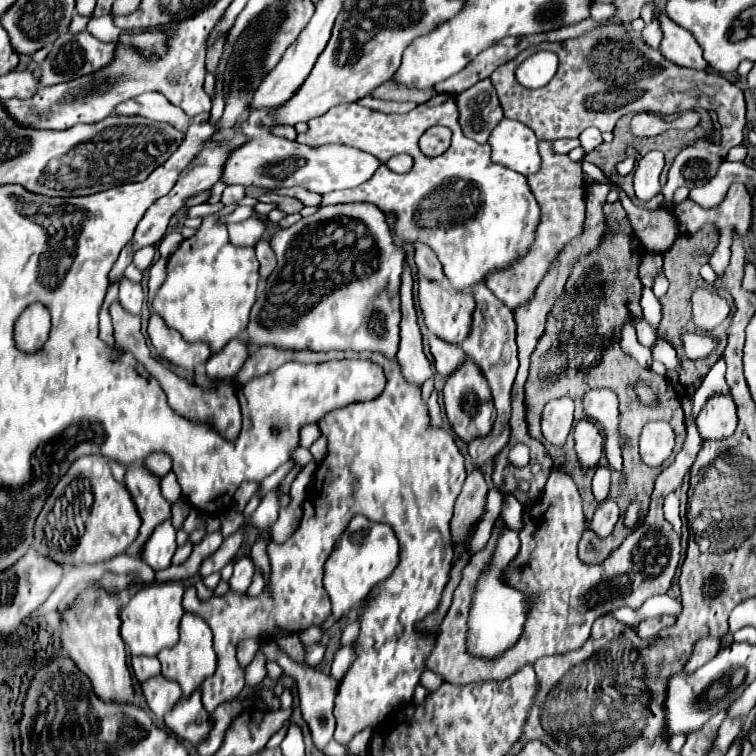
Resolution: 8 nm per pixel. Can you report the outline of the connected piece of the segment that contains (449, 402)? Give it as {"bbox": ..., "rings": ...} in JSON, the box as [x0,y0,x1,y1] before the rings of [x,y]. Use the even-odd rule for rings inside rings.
{"bbox":[443,360,497,444],"rings":[[[465,360],[465,366],[461,370],[457,370],[457,374],[451,374],[451,378],[447,380],[447,384],[443,388],[443,402],[445,402],[449,424],[453,426],[455,434],[465,444],[469,444],[471,440],[475,440],[479,436],[487,436],[491,432],[497,410],[493,406],[489,384],[485,382],[485,378],[481,378],[481,370],[477,370],[477,366],[473,366],[473,362]]]}

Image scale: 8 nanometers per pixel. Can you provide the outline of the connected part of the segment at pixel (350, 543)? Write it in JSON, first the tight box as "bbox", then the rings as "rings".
{"bbox":[323,516,399,632],"rings":[[[355,516],[351,520],[349,528],[337,540],[329,560],[325,562],[323,584],[331,598],[333,614],[323,624],[323,632],[329,630],[355,604],[359,604],[369,594],[369,588],[373,588],[377,582],[383,582],[385,578],[389,578],[389,574],[397,566],[397,562],[399,562],[399,542],[397,542],[393,530],[385,524],[371,522],[365,516]]]}

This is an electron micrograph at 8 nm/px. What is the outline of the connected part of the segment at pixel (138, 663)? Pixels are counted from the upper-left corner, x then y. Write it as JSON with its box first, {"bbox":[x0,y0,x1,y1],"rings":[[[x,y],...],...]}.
{"bbox":[131,656,161,682],"rings":[[[133,656],[131,666],[133,666],[135,678],[139,682],[145,682],[145,678],[151,678],[153,674],[161,672],[161,664],[159,664],[157,656]]]}

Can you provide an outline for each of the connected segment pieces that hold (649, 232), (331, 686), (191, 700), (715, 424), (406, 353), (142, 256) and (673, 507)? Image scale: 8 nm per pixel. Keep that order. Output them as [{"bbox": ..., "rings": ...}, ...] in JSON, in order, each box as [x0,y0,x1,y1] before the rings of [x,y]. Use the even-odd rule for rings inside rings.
[{"bbox":[623,192,679,252],"rings":[[[623,192],[623,206],[625,212],[631,216],[629,222],[633,226],[633,232],[641,240],[645,250],[665,252],[669,244],[673,244],[673,238],[679,234],[679,230],[671,212],[663,208],[657,210],[639,208],[625,196],[625,192]]]},{"bbox":[261,640,339,750],"rings":[[[265,640],[261,642],[261,652],[267,656],[267,660],[275,660],[285,674],[293,676],[297,680],[299,686],[299,700],[303,698],[303,720],[309,724],[309,730],[313,734],[313,742],[319,750],[325,748],[325,744],[333,738],[333,730],[335,730],[335,718],[333,718],[333,704],[335,704],[335,696],[337,696],[337,686],[339,682],[331,676],[325,676],[323,672],[305,666],[305,664],[297,664],[291,658],[285,658],[285,652],[281,652],[281,648],[277,646],[275,640]]]},{"bbox":[165,690,209,744],"rings":[[[193,690],[189,698],[181,698],[169,714],[165,714],[165,724],[183,740],[191,744],[201,742],[209,734],[209,714],[201,706],[201,692]]]},{"bbox":[697,398,737,440],"rings":[[[711,398],[697,416],[697,430],[703,440],[729,438],[737,428],[735,402],[731,398]]]},{"bbox":[397,264,433,386],"rings":[[[405,264],[401,276],[401,344],[397,352],[397,360],[401,362],[401,370],[409,382],[419,382],[419,386],[433,376],[431,364],[423,352],[421,332],[417,324],[417,308],[413,302],[413,274],[411,266]]]},{"bbox":[133,246,155,270],"rings":[[[145,246],[145,248],[141,248],[141,250],[135,252],[133,262],[135,262],[135,266],[139,270],[147,270],[151,266],[151,262],[153,262],[153,256],[155,256],[155,248],[153,246]]]},{"bbox":[665,494,682,536],"rings":[[[669,494],[665,498],[665,518],[673,526],[674,531],[681,536],[682,521],[680,517],[680,500],[677,494]]]}]

